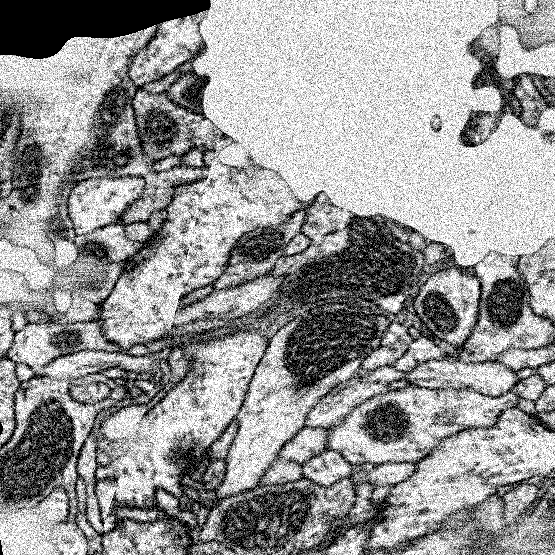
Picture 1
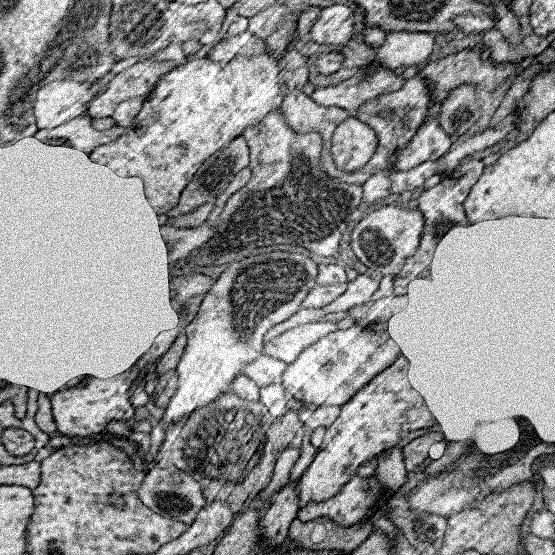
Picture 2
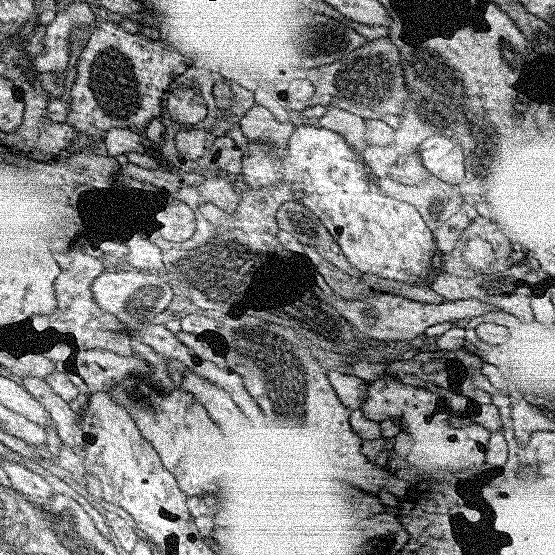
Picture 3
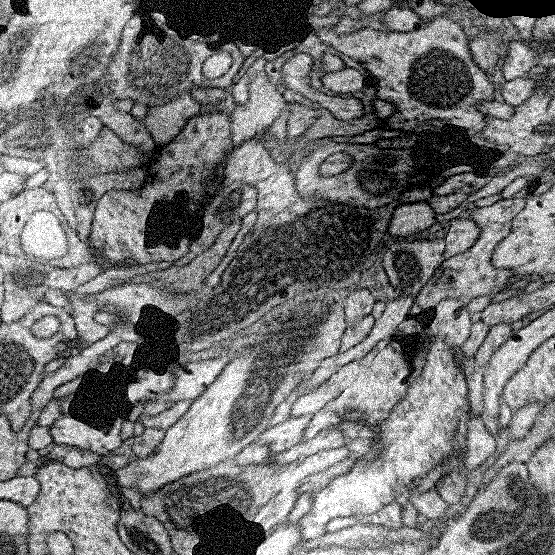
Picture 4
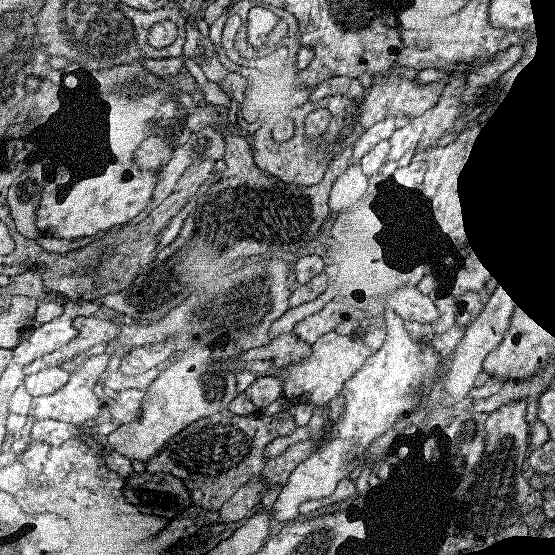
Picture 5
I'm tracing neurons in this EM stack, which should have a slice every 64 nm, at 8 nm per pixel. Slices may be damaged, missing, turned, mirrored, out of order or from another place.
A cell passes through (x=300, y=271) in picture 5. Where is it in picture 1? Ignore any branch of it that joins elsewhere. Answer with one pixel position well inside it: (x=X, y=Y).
(x=397, y=332)

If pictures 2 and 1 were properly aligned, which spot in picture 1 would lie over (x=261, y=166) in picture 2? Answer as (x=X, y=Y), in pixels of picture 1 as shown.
(x=318, y=236)

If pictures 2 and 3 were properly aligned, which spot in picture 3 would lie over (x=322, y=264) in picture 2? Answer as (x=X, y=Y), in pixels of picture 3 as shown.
(x=207, y=317)

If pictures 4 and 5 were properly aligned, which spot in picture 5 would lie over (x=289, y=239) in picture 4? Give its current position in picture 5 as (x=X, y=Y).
(x=250, y=196)

